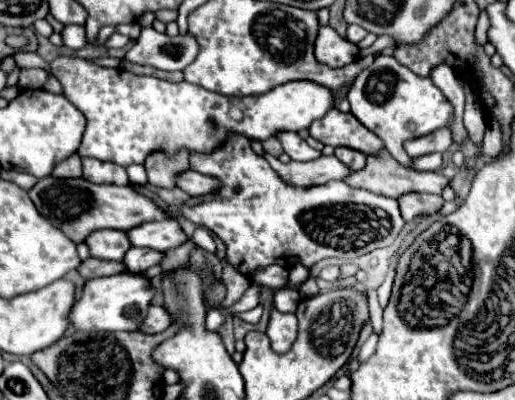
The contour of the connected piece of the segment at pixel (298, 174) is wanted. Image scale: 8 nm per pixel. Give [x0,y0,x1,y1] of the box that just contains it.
[264,153,349,186]

